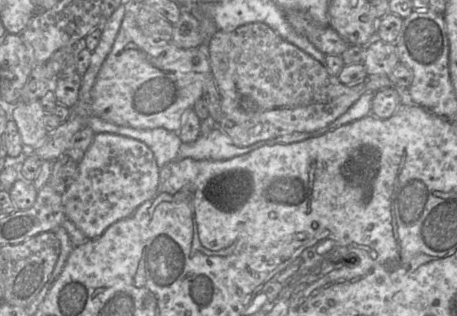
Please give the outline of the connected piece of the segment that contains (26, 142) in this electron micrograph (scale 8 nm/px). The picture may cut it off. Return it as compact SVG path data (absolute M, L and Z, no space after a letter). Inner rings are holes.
M39 100L33 102L18 102L10 103L16 104L15 109L12 111L12 120L17 124L19 133L21 135L22 143L27 150L35 148L39 145L48 135L45 125L44 116L45 112Z

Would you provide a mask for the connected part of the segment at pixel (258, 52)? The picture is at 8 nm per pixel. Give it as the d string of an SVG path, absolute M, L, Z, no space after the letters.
M261 22L245 24L231 32L218 30L207 44L207 54L220 95L217 126L238 147L292 133L322 129L344 114L363 94L394 87L387 75L367 75L356 84L343 84L337 76L330 75L322 63Z

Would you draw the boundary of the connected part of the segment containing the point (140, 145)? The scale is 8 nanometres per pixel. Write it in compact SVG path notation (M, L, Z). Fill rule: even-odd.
M105 132L97 133L94 135L93 141L89 146L89 148L87 149L87 151L85 152L83 159L79 162L79 173L77 178L74 181L68 183L66 191L62 195L62 203L64 206L64 213L66 219L72 221L75 224L75 226L87 238L96 239L97 237L101 236L104 233L104 231L111 225L131 215L140 205L142 205L144 202L148 201L154 196L154 194L157 192L160 186L159 174L160 169L157 165L153 152L145 143L118 134L105 133Z

